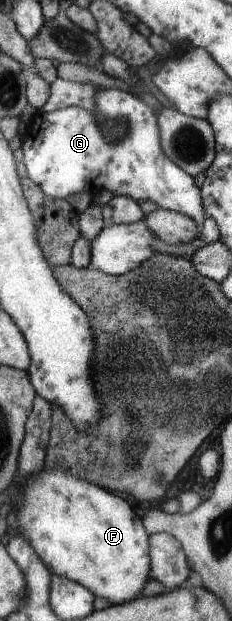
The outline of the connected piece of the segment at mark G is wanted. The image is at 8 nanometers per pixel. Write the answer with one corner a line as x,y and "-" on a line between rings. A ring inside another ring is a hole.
100,87
96,101
94,110
72,105
52,113
37,112
21,136
23,163
29,179
56,200
82,190
95,195
106,189
112,194
133,198
139,204
152,201
160,209
189,215
201,228
206,216
200,188
194,183
195,178
165,153
154,108
136,93
114,88
-
96,110
112,120
127,118
128,134
116,144
108,144
100,136
94,116

